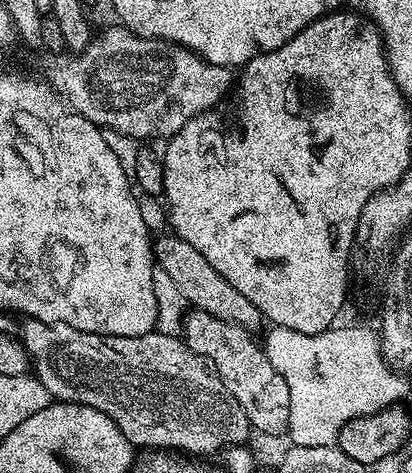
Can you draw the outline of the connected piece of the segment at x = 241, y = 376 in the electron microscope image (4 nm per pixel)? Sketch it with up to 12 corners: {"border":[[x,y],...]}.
{"border":[[193,309],[183,340],[250,426],[288,434],[291,391],[250,330]]}

